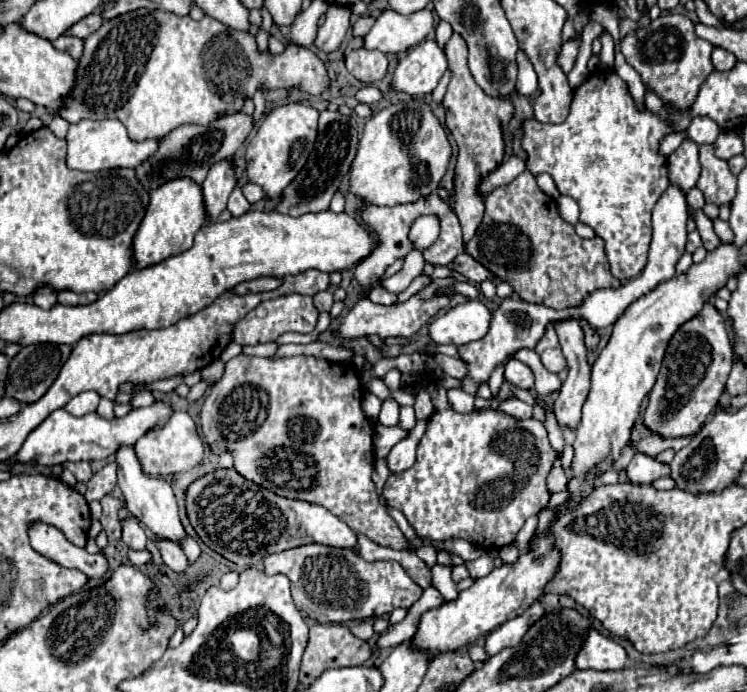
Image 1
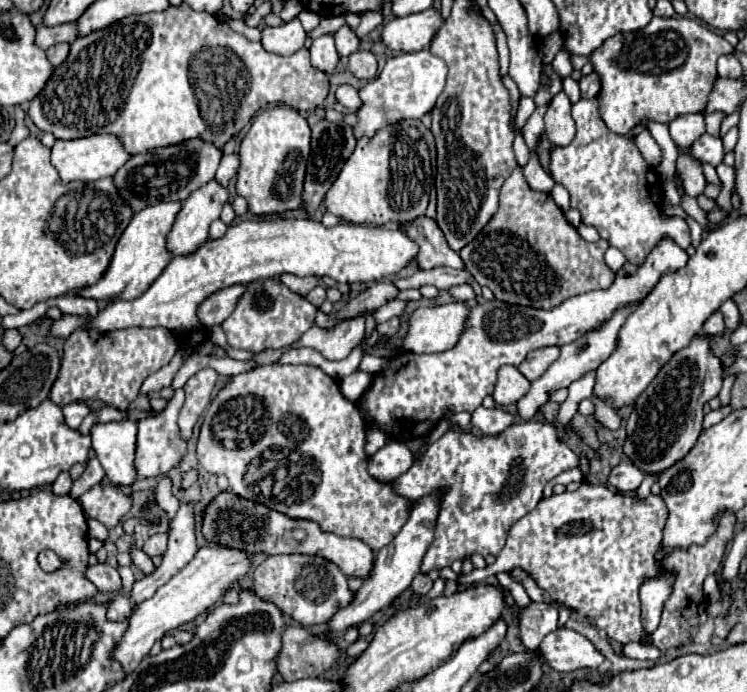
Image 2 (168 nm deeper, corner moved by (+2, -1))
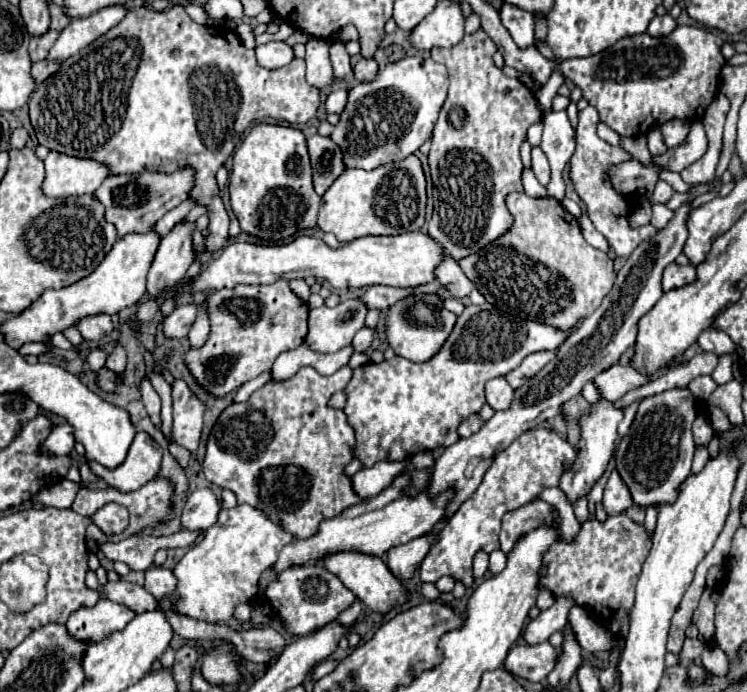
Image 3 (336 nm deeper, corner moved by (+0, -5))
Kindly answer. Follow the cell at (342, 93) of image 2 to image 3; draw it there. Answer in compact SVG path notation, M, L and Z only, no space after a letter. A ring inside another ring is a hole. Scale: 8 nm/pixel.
M335 90L325 100L325 112L327 114L339 114L347 104L347 90Z

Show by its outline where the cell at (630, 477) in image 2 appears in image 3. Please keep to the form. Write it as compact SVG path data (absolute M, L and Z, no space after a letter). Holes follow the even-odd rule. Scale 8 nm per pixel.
M611 470L609 480L605 484L605 494L603 494L603 510L607 514L621 514L631 506L633 506L633 500L627 486L619 478L619 472Z

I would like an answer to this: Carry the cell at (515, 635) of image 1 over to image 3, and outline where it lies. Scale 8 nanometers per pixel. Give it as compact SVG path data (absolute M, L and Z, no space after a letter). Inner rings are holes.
M559 596L555 598L555 604L549 610L543 610L535 620L531 620L525 628L525 640L529 644L539 644L547 642L553 632L559 632L567 624L569 610L575 606L573 598Z

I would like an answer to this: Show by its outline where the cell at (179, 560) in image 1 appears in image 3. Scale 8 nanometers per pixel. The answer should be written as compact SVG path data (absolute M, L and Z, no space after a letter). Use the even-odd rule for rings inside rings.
M135 534L127 540L121 542L107 542L101 546L101 552L113 560L113 562L123 562L131 570L147 570L153 566L153 556L159 548L169 548L171 542L165 536L155 538L155 536L145 536L145 534Z

